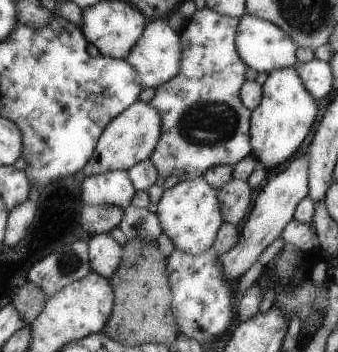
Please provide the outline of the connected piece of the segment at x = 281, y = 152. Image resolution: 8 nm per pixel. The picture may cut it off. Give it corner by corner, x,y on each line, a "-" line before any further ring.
295,68
274,69
267,75
267,80
261,85
261,101
251,111
249,131
251,153
258,157
260,165
270,170
284,164
296,154
316,122
318,104
304,88

